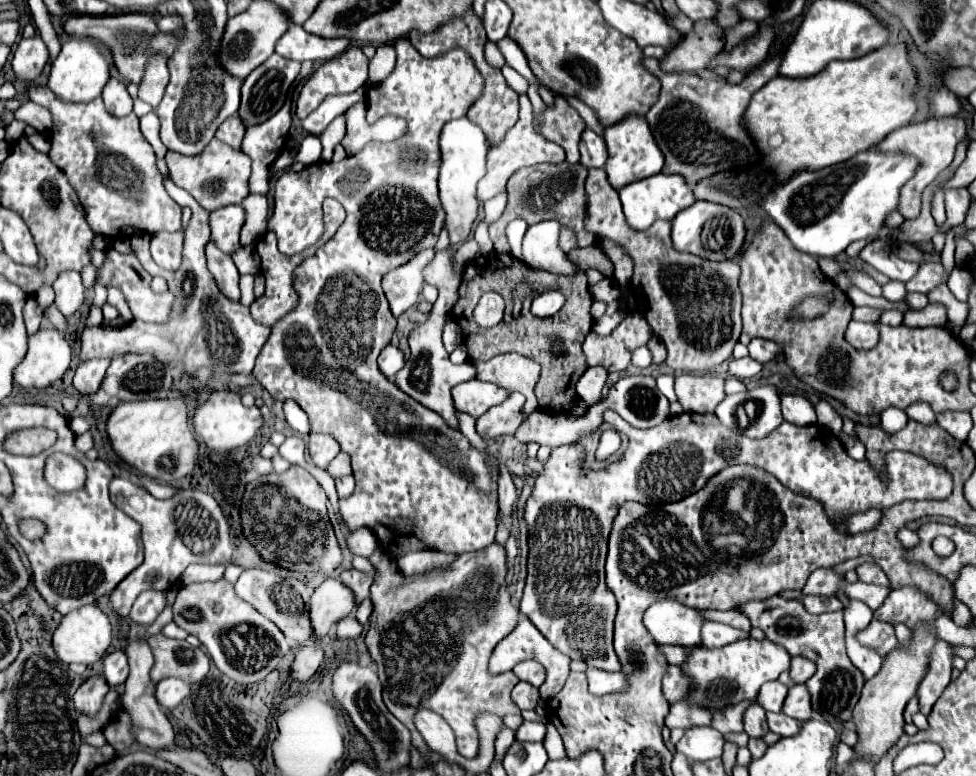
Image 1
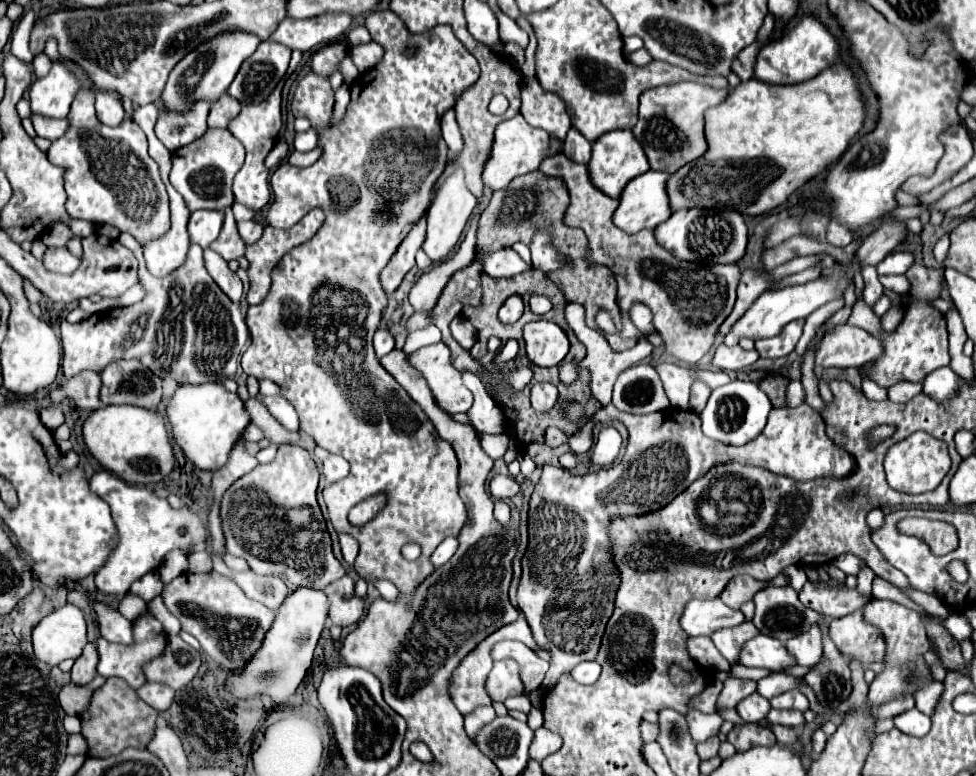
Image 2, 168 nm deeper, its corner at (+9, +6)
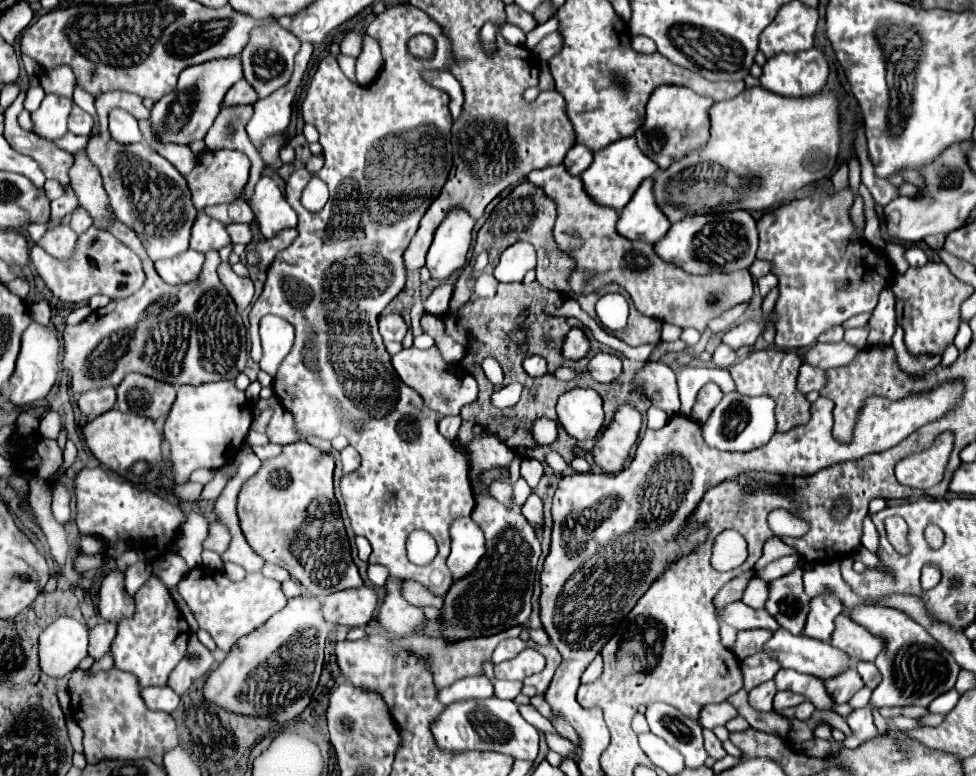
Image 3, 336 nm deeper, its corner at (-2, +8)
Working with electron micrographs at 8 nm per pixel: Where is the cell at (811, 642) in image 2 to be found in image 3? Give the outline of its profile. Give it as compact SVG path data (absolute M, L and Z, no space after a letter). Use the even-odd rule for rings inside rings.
M822 592L822 596L812 598L804 634L828 642L834 630L834 618L840 612L842 612L842 602L838 600L838 596L830 596L830 592Z

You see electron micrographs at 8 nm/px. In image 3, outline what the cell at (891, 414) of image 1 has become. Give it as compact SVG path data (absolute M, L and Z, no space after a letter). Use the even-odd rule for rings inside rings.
M890 288L882 290L878 306L874 308L870 320L870 334L868 334L868 346L874 348L886 348L890 346L890 338L896 328L896 312L894 312L894 294Z

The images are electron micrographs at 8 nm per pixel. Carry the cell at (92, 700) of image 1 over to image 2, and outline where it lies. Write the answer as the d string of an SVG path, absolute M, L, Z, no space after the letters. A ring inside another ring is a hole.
M87 644L85 648L83 648L83 654L75 660L75 664L73 664L73 668L71 668L71 682L73 684L77 684L77 686L85 686L85 684L89 684L95 676L97 676L97 670L95 670L95 666L97 666L97 648L95 648L95 644Z

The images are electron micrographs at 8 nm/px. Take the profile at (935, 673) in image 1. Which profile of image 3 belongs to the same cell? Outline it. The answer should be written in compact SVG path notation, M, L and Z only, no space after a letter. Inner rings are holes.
M950 690L950 692L938 696L938 700L932 700L928 710L934 714L948 714L954 708L954 704L958 702L958 698L960 698L960 694L956 690Z

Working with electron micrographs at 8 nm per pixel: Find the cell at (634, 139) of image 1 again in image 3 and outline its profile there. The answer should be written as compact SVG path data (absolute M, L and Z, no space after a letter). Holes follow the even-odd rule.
M622 138L622 140L612 142L610 146L594 152L594 164L590 168L586 168L586 172L582 172L580 180L582 180L590 200L594 200L600 206L614 208L616 212L620 212L624 208L624 204L636 192L640 182L644 178L650 178L656 170L658 170L658 166L650 158L642 156L640 148L636 146L636 138Z

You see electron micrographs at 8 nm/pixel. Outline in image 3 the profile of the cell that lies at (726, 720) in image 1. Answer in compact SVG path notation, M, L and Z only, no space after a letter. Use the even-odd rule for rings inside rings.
M758 652L754 656L748 656L746 660L742 660L742 672L744 672L744 688L750 690L770 678L774 678L774 674L780 670L782 666L776 660L770 660L770 656L766 656L766 652Z

